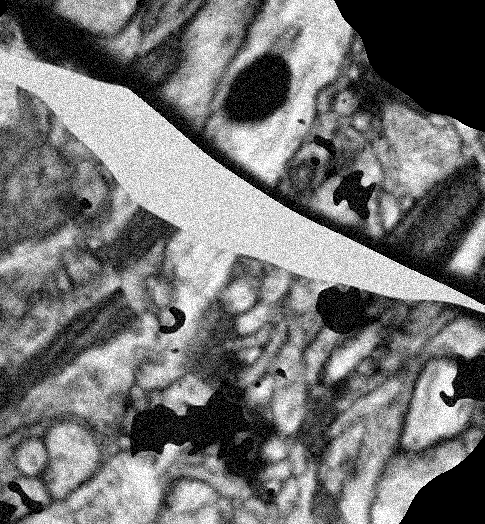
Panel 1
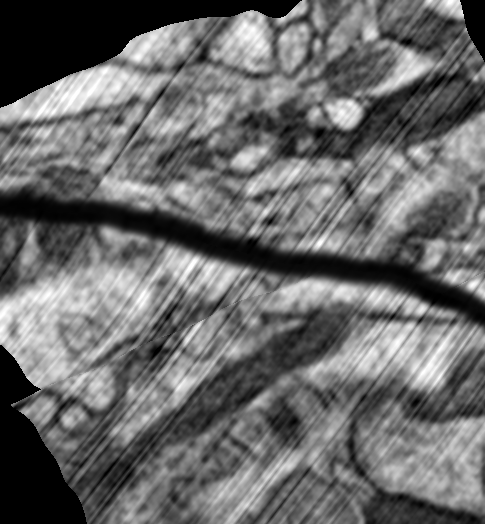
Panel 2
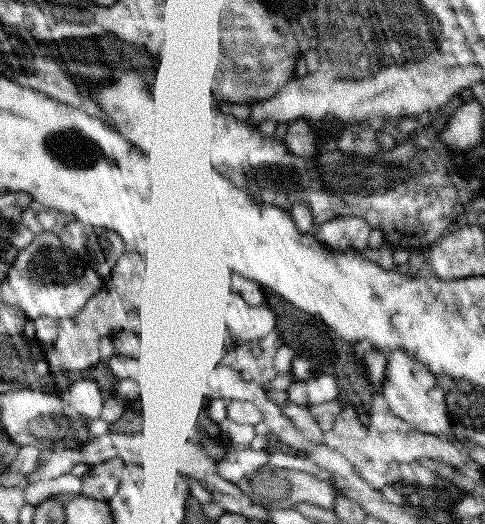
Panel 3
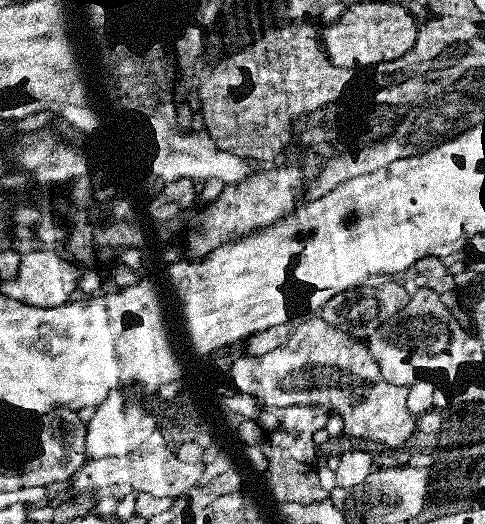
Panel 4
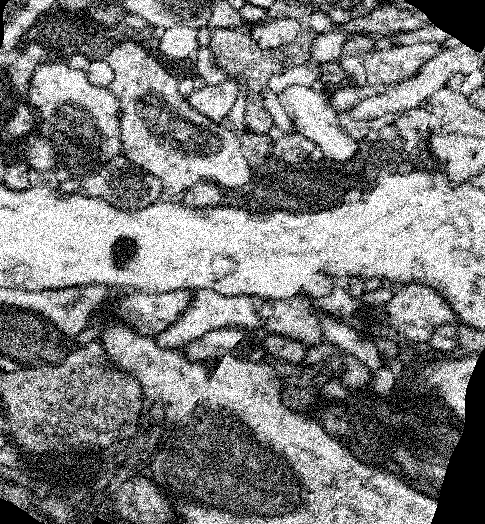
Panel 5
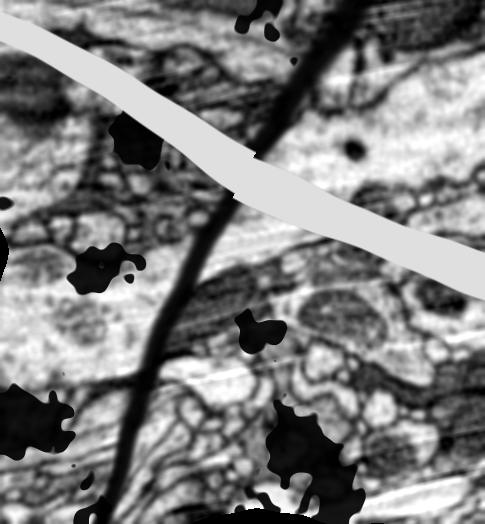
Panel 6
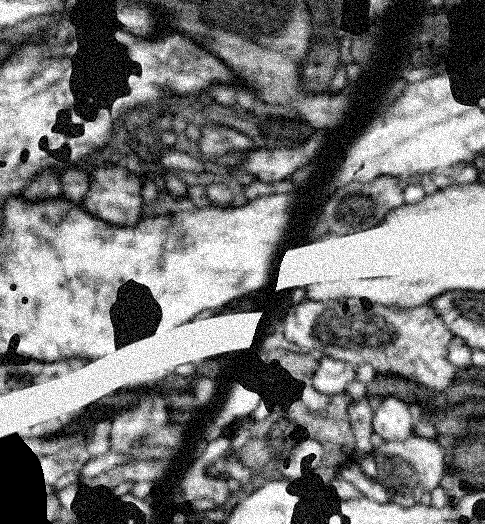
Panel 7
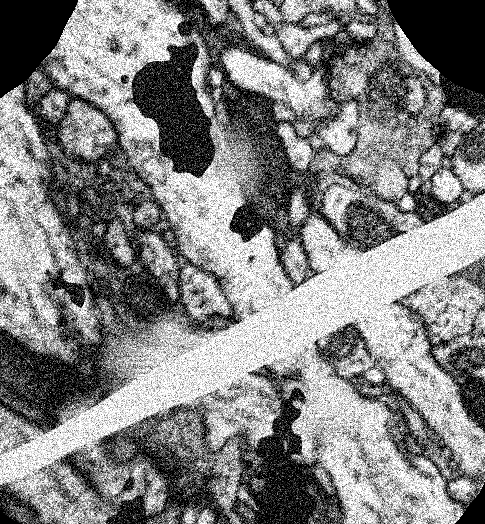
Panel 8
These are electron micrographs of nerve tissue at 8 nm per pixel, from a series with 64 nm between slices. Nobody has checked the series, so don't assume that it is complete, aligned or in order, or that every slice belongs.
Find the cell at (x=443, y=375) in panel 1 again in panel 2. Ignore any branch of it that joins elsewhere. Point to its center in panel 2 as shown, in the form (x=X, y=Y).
(x=247, y=42)

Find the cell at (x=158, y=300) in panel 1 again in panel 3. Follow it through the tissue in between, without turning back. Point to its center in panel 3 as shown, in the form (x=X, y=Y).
(x=301, y=214)

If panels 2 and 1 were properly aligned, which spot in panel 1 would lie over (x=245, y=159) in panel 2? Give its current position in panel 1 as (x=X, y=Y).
(x=337, y=368)

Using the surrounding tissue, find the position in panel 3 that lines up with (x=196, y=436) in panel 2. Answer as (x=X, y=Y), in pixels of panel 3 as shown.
(x=407, y=157)

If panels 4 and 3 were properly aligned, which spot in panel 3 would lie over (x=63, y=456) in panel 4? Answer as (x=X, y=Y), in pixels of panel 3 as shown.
(x=480, y=438)

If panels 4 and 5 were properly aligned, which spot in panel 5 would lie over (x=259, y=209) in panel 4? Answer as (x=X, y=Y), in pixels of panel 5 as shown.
(x=134, y=305)

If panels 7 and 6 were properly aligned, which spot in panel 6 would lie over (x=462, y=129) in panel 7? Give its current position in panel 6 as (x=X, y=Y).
(x=470, y=131)

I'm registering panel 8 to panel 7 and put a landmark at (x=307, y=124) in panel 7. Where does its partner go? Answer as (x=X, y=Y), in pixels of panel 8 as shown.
(x=146, y=317)

